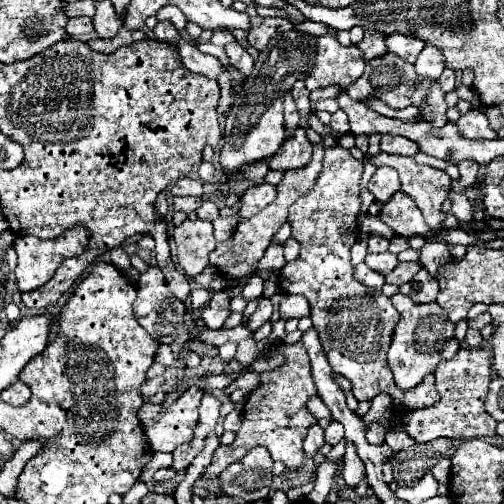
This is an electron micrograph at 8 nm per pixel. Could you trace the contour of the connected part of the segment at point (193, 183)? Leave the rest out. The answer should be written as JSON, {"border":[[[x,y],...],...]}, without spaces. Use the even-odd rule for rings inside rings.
{"border":[[[181,177],[179,181],[175,181],[171,185],[171,195],[203,195],[203,183],[199,179],[191,179],[191,177]]]}

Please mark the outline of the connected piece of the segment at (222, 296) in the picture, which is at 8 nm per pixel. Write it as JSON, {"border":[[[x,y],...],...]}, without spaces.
{"border":[[[225,291],[213,293],[211,301],[201,313],[201,319],[207,329],[221,329],[225,319],[229,317],[229,295]]]}

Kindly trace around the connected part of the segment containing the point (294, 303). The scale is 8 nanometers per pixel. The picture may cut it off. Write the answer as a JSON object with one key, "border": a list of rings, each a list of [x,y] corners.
{"border":[[[285,295],[285,299],[281,301],[281,319],[301,319],[309,315],[309,307],[307,307],[307,299],[303,299],[301,295]]]}

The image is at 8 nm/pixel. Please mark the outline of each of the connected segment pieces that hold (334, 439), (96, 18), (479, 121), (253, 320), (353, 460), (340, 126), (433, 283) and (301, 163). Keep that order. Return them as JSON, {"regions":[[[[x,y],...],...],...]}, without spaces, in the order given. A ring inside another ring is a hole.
{"regions":[[[[331,421],[331,425],[325,429],[325,441],[329,445],[337,445],[343,439],[343,425]]],[[[97,1],[95,3],[95,15],[93,15],[93,27],[95,33],[101,39],[111,39],[117,35],[117,31],[123,27],[123,19],[119,19],[113,11],[113,5],[109,1]]],[[[469,111],[457,119],[459,135],[465,139],[497,139],[497,131],[491,129],[489,119],[481,111]]],[[[261,299],[257,311],[245,321],[245,327],[247,327],[251,333],[255,333],[261,325],[265,325],[265,323],[271,321],[271,313],[273,313],[273,305],[271,305],[271,301],[269,301],[269,299]]],[[[347,443],[347,451],[343,455],[343,479],[349,487],[355,487],[363,479],[363,461],[357,455],[355,443]]],[[[345,111],[333,113],[329,127],[331,127],[331,131],[333,131],[335,135],[345,135],[345,133],[349,133],[349,119],[347,119],[347,113],[345,113]]],[[[421,269],[411,279],[411,283],[401,285],[399,289],[403,295],[411,297],[415,303],[431,303],[431,301],[435,301],[437,293],[439,293],[439,283],[427,269]]],[[[299,129],[299,131],[295,131],[293,139],[285,139],[279,153],[275,157],[271,157],[269,167],[281,169],[281,171],[301,169],[311,161],[311,155],[313,155],[313,145],[309,143],[305,129]]]]}

